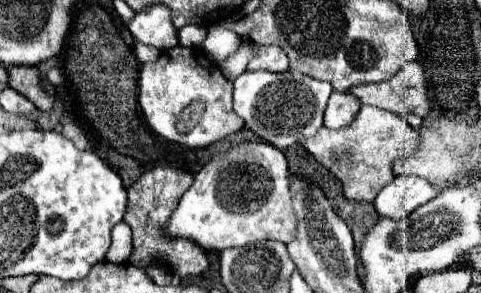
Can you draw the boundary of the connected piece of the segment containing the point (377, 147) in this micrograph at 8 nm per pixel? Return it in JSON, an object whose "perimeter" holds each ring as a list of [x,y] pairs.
{"perimeter":[[[362,106],[352,124],[340,130],[322,126],[316,136],[306,138],[304,148],[342,180],[346,198],[372,202],[378,190],[394,178],[392,160],[398,156],[412,156],[418,148],[418,140],[418,130],[410,128],[402,116],[374,106]]]}

